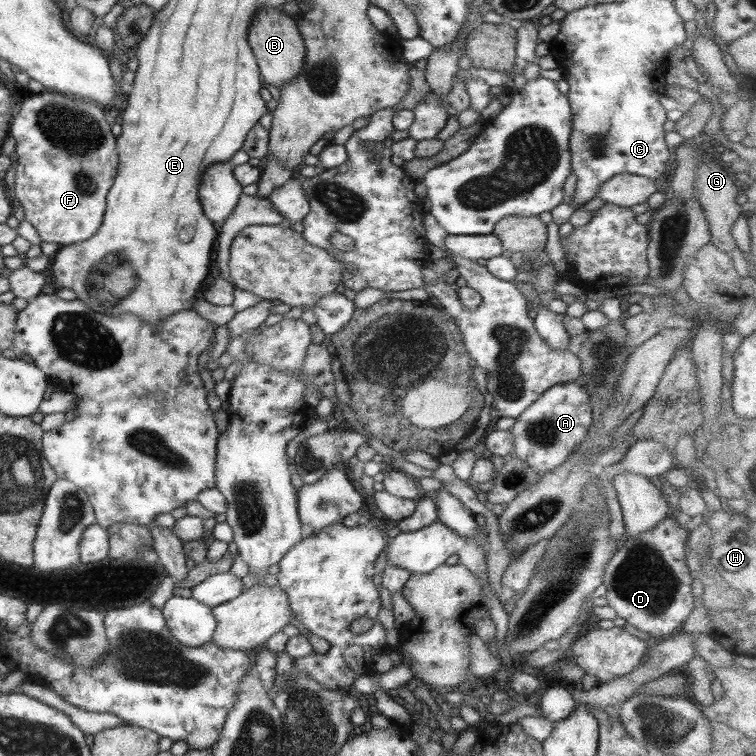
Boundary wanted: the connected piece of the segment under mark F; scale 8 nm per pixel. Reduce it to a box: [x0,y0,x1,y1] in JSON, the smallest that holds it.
[7,90,117,246]

